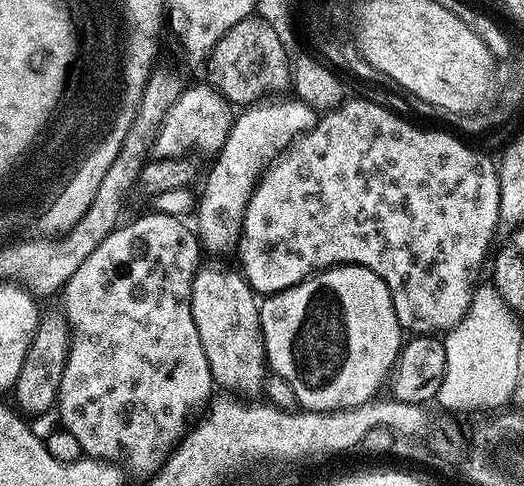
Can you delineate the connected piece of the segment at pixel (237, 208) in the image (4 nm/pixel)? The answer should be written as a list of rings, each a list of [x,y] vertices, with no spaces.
[[[295,95],[287,96],[277,101],[260,99],[241,108],[235,114],[226,143],[215,154],[213,161],[216,162],[204,181],[204,190],[198,193],[194,229],[199,242],[206,247],[209,245],[216,253],[237,244],[246,203],[265,167],[273,159],[279,158],[301,133],[307,133],[318,120],[317,110],[311,109]]]

